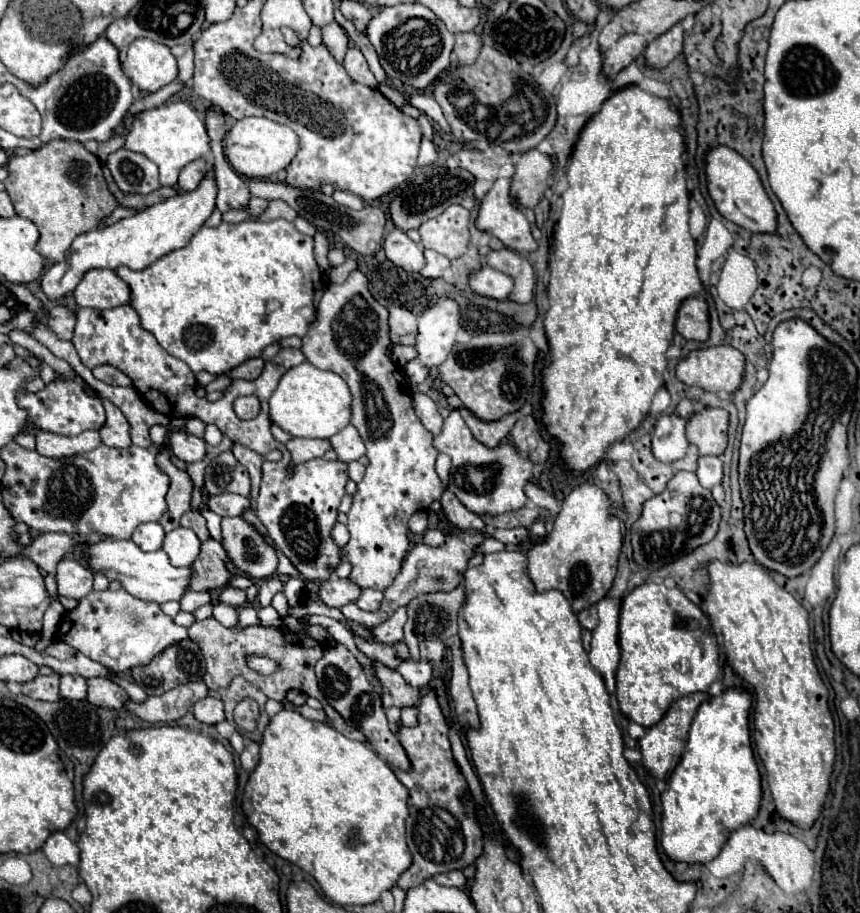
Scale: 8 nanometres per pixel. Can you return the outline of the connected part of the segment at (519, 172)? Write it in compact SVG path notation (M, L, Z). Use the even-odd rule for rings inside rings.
M536 148L520 154L512 178L512 192L514 200L518 200L522 208L534 208L538 204L538 200L544 196L544 190L548 188L546 182L552 174L552 168L552 158Z

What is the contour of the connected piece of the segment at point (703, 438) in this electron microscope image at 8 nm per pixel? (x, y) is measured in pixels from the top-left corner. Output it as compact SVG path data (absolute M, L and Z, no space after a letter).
M704 408L688 420L688 442L698 446L702 456L720 456L728 444L728 412L722 408Z

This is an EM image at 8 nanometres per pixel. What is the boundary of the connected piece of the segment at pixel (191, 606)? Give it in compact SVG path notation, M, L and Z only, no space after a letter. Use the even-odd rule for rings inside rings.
M186 592L186 596L180 600L180 608L184 610L184 612L194 612L194 610L198 610L200 606L204 606L204 604L208 604L208 602L212 602L212 598L210 598L210 594L208 592Z

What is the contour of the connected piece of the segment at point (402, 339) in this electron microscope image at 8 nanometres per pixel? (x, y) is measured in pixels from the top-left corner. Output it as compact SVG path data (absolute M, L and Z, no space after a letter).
M392 306L390 308L390 340L394 344L404 344L404 346L414 346L416 344L416 314L402 306Z

